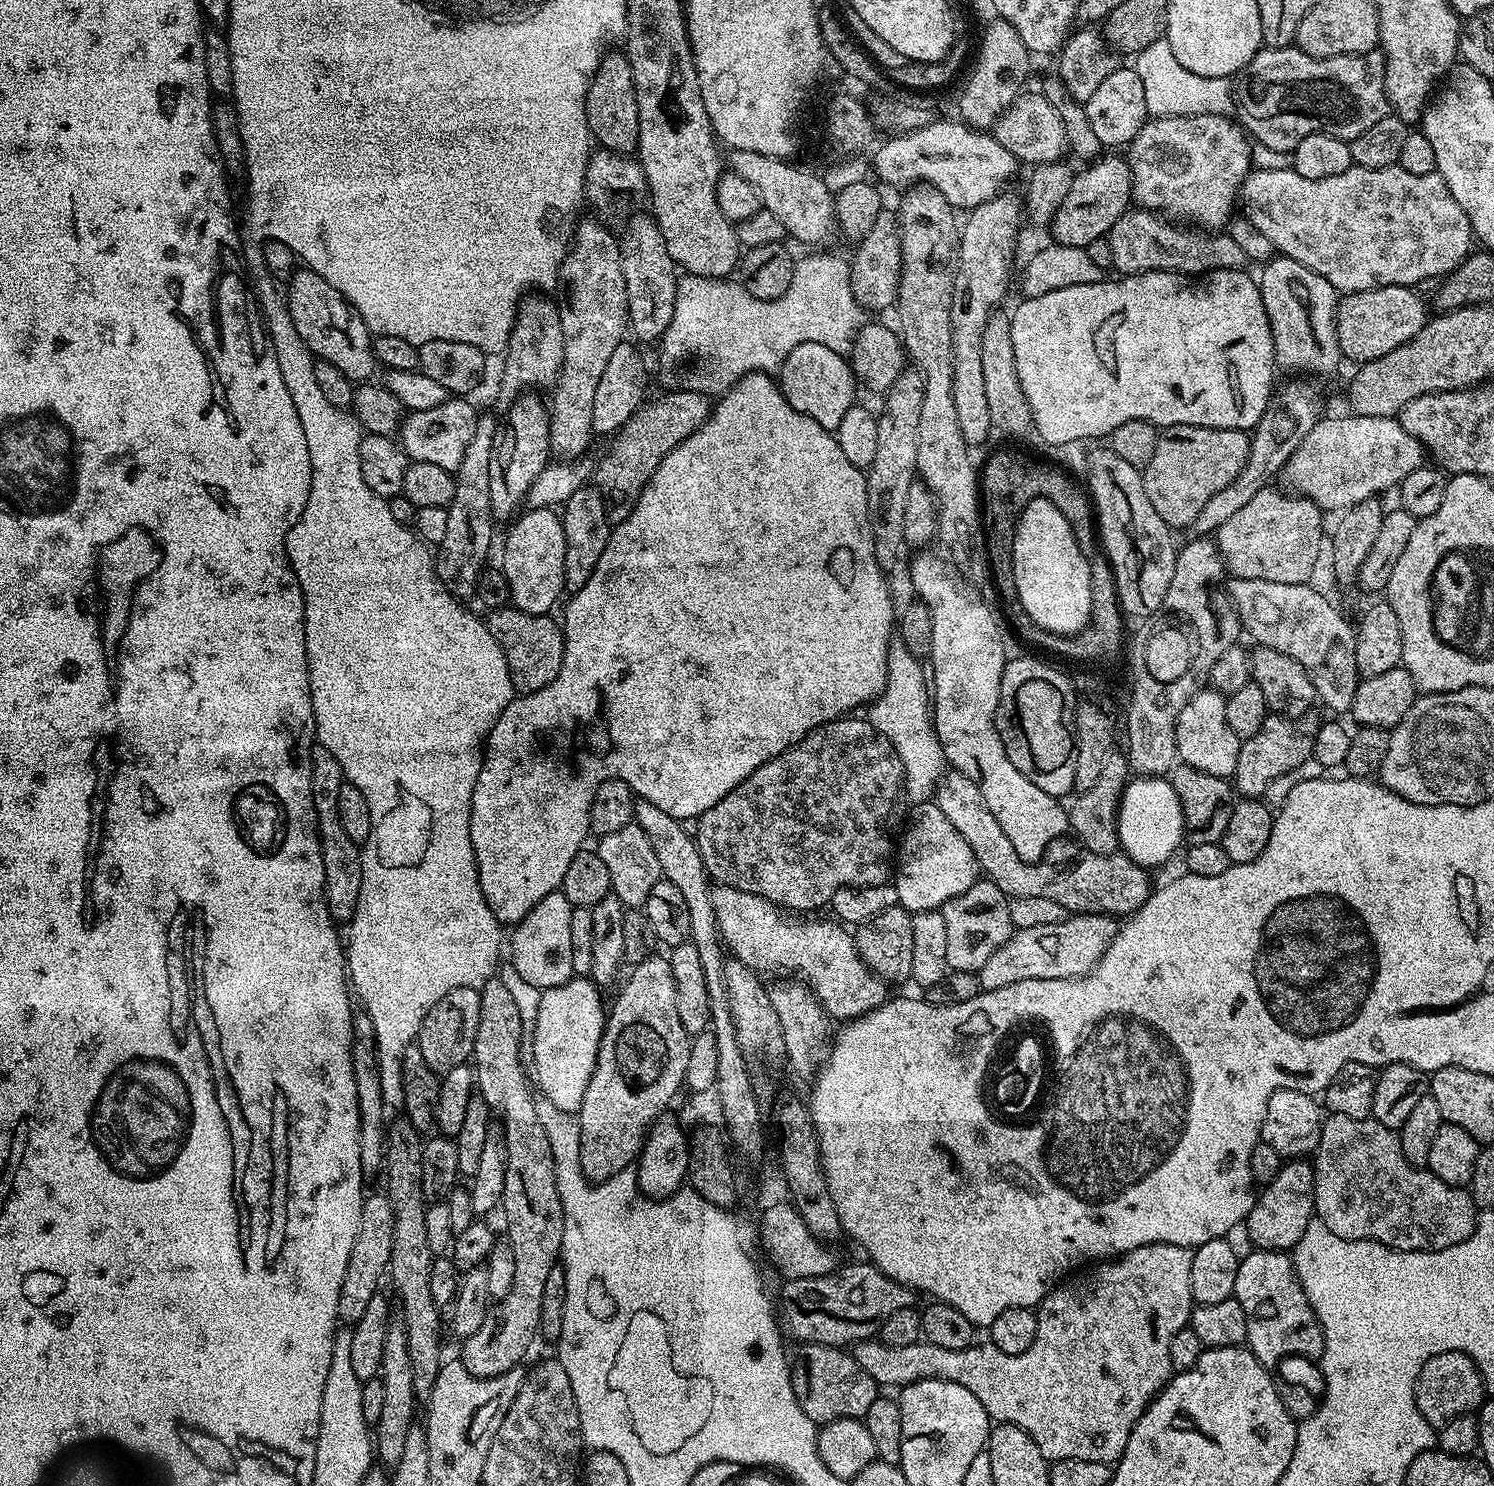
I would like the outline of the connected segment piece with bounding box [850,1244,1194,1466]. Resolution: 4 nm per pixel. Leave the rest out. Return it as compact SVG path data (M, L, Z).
M1147 1244L1141 1248L1125 1252L1122 1256L1105 1259L1103 1262L1084 1270L1089 1270L1089 1272L1084 1272L1081 1276L1066 1281L1064 1285L1061 1283L1059 1286L1053 1287L1052 1291L1040 1301L1035 1309L1038 1330L1034 1334L1034 1342L1030 1342L1030 1346L1022 1354L1014 1354L1013 1356L1002 1354L1002 1350L995 1348L991 1342L984 1342L984 1344L976 1342L973 1343L971 1348L959 1352L958 1350L945 1350L943 1346L934 1346L927 1342L895 1348L894 1346L881 1344L879 1339L869 1338L859 1340L856 1344L851 1345L850 1355L856 1359L858 1366L862 1366L862 1370L866 1370L866 1374L870 1374L870 1378L874 1378L877 1385L880 1386L884 1386L884 1384L903 1386L913 1384L919 1380L930 1379L949 1380L966 1386L966 1390L970 1390L970 1394L974 1394L974 1398L978 1398L978 1402L982 1402L988 1417L1001 1424L1013 1424L1021 1428L1036 1443L1038 1450L1049 1462L1085 1460L1086 1462L1102 1462L1112 1466L1126 1450L1126 1442L1130 1438L1138 1418L1146 1411L1153 1396L1159 1394L1164 1385L1174 1375L1174 1369L1170 1362L1170 1341L1174 1338L1174 1334L1178 1334L1178 1330L1189 1327L1194 1307L1192 1291L1190 1290L1192 1253L1193 1249L1174 1246L1173 1244Z

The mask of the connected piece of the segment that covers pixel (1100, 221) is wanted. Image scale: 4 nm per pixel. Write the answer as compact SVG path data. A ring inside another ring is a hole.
M1120 154L1101 155L1087 166L1081 168L1084 169L1081 172L1077 171L1073 175L1070 194L1066 194L1062 206L1058 206L1050 225L1050 231L1052 231L1053 236L1051 239L1055 243L1085 249L1090 246L1090 242L1093 242L1094 239L1107 237L1109 230L1114 226L1114 222L1118 222L1118 218L1122 218L1122 214L1129 211L1130 205L1133 203L1132 175L1130 174L1127 159Z

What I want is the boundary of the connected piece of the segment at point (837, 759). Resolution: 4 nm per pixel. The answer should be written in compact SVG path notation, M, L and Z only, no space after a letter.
M841 718L833 720L831 724L823 724L821 728L815 728L793 748L788 748L782 754L770 758L770 762L758 766L758 770L754 770L750 778L746 778L738 787L730 790L730 794L726 794L722 802L710 806L710 810L706 810L698 817L694 824L694 839L702 854L702 862L708 875L717 885L728 885L738 890L749 891L750 894L760 895L770 903L796 914L812 914L815 913L812 912L815 908L820 908L823 904L824 907L831 905L839 888L861 888L889 883L894 872L894 845L906 820L904 804L909 803L908 793L904 791L902 758L898 758L894 746L890 746L887 738L878 732L867 718L852 719L856 718Z

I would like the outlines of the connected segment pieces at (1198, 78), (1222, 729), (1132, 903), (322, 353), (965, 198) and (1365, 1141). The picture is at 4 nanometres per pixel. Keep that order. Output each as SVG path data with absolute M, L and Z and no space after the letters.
M1167 39L1150 42L1146 50L1135 53L1134 67L1138 78L1142 78L1142 86L1146 90L1146 106L1149 117L1157 116L1197 116L1198 114L1214 114L1228 116L1234 108L1234 88L1225 78L1206 78L1202 74L1190 74L1186 66L1174 58L1174 50L1170 50Z
M1201 690L1186 702L1186 706L1182 706L1182 714L1178 714L1176 723L1179 763L1194 766L1194 770L1202 770L1202 774L1232 778L1236 774L1241 743L1234 730L1230 730L1230 722L1226 722L1226 697L1221 692Z
M955 770L945 771L940 777L934 802L946 818L950 818L954 830L970 842L974 858L980 864L980 871L987 879L992 880L1011 898L1051 898L1064 908L1065 913L1102 914L1113 918L1127 918L1139 910L1148 901L1154 891L1154 884L1148 881L1149 869L1138 865L1125 854L1099 856L1086 850L1075 839L1057 838L1044 849L1041 860L1031 862L1018 858L1018 850L1010 838L998 826L998 818L990 814L986 798L982 798L980 784L974 778Z
M307 266L297 267L292 273L292 279L286 284L286 295L294 327L298 334L302 334L302 342L306 342L317 360L330 362L330 366L346 374L350 381L368 382L373 379L372 371L378 368L372 352L374 337L346 297L338 294L322 274Z
M937 118L931 124L922 126L914 132L896 134L888 138L876 152L877 178L875 179L881 185L889 184L892 188L900 188L899 190L907 190L913 186L927 186L938 190L938 194L942 194L942 198L946 198L946 202L951 204L953 209L971 210L982 202L994 198L996 193L1007 185L1004 183L1015 174L1016 167L1018 167L1016 156L1010 154L1006 146L999 144L995 135L982 130L973 130L956 118L953 120Z
M1329 1115L1311 1161L1314 1170L1315 1219L1338 1238L1377 1240L1399 1252L1437 1252L1472 1236L1478 1209L1467 1187L1442 1182L1427 1167L1415 1168L1402 1154L1400 1137L1377 1120Z

